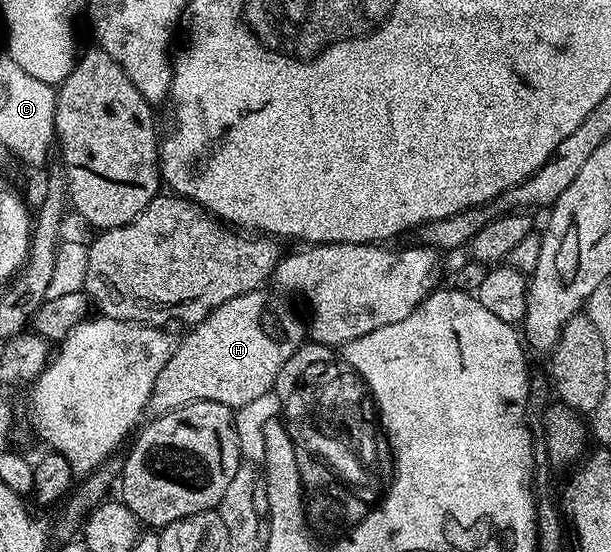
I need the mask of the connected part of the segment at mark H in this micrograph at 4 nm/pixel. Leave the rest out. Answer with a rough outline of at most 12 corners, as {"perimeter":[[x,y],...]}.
{"perimeter":[[267,290],[229,298],[153,382],[147,412],[272,391],[305,324]]}

